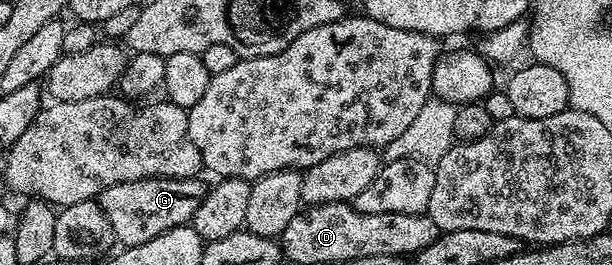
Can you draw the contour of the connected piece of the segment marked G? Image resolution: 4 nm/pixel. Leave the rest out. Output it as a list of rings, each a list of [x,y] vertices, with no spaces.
[[[194,176],[145,177],[143,180],[109,186],[97,199],[101,210],[105,210],[105,218],[109,218],[109,226],[113,226],[116,241],[123,248],[132,248],[141,246],[141,242],[149,242],[149,238],[157,238],[157,234],[165,234],[165,230],[190,225],[193,214],[197,214],[197,206],[201,206],[201,202],[207,197],[208,185],[201,181],[202,179]]]

